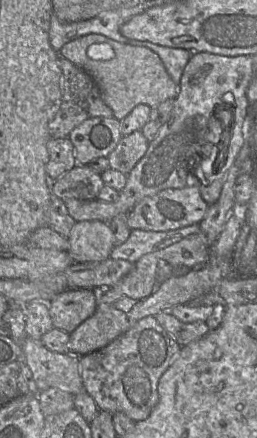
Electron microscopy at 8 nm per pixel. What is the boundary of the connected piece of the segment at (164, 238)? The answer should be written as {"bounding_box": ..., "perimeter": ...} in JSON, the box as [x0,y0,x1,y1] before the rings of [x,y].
{"bounding_box":[109,224,201,263],"perimeter":[[[198,224],[169,231],[131,230],[128,239],[124,243],[115,245],[112,248],[109,258],[123,259],[135,263],[142,256],[166,248],[185,236],[197,232],[201,232]]]}

